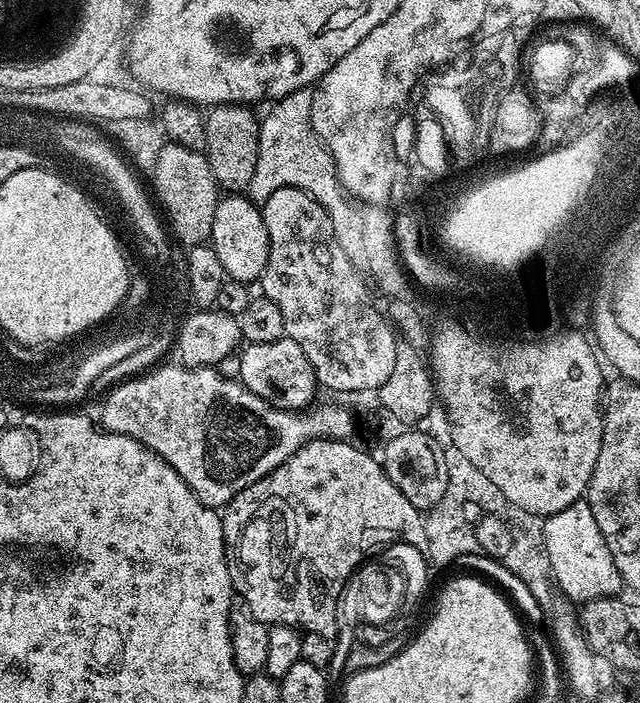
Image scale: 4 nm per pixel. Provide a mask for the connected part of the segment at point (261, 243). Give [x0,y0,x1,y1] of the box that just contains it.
[210,195,268,285]

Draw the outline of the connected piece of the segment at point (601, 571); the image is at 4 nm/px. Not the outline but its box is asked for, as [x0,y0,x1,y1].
[540,499,624,604]

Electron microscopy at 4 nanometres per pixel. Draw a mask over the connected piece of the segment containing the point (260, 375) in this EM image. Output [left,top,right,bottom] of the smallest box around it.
[238,338,317,412]

